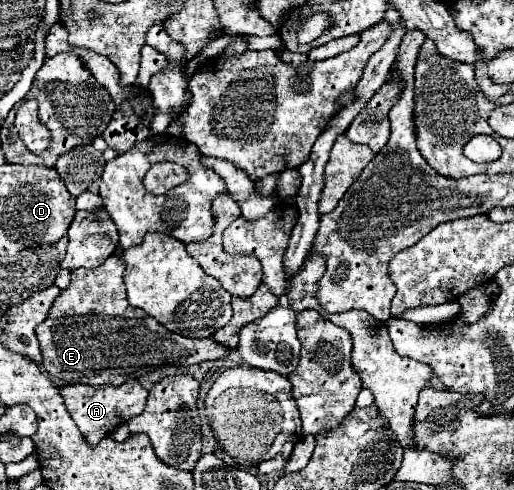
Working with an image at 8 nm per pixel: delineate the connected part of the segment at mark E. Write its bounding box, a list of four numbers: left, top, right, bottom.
[36,254,228,386]

